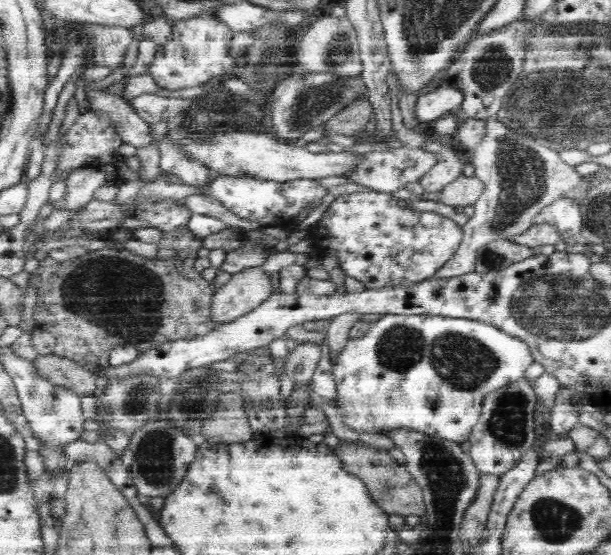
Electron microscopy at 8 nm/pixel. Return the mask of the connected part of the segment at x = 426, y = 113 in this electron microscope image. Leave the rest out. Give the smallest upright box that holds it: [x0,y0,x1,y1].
[416,84,465,124]

